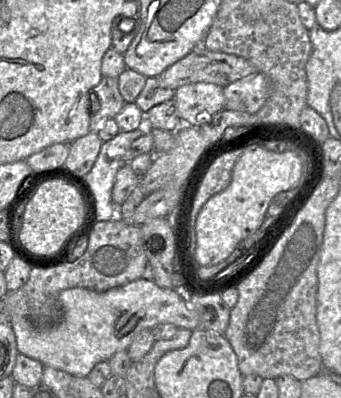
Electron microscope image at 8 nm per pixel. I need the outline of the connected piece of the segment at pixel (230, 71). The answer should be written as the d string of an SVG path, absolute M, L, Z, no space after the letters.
M202 45L166 68L158 77L160 86L176 90L180 86L207 82L225 87L259 72L249 60L223 52L212 52Z

